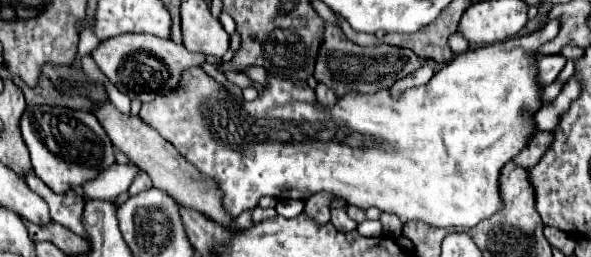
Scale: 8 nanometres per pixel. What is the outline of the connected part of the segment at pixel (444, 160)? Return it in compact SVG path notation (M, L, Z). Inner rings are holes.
M549 22L549 26L545 26L543 30L531 32L527 36L509 38L505 42L497 42L491 46L471 48L463 54L457 54L425 86L409 88L409 90L401 92L401 96L397 96L397 98L391 94L391 90L377 90L377 94L345 94L345 98L337 98L337 102L333 106L321 106L321 102L317 102L313 88L299 86L287 78L277 78L277 76L267 76L267 84L265 84L263 92L253 102L247 102L243 96L235 96L229 90L225 90L219 80L215 80L213 76L209 76L201 68L193 66L189 70L183 70L181 82L171 94L155 98L149 104L143 104L139 116L149 126L153 126L167 142L171 142L177 148L177 152L187 162L191 162L203 176L217 182L219 190L223 192L223 208L233 216L239 216L243 210L255 208L259 204L261 196L273 196L277 200L289 200L291 198L291 200L305 202L313 194L327 192L335 200L343 200L347 206L357 206L361 210L377 206L383 212L397 214L403 222L423 220L425 224L441 226L441 228L473 228L481 220L489 218L491 214L495 214L501 208L501 198L499 198L499 188L497 188L499 170L525 146L527 138L535 132L533 114L543 106L541 88L537 88L537 82L535 82L535 74L537 74L537 70L533 66L537 60L535 52L541 44L553 40L557 36L557 32L559 32L559 22ZM523 108L529 108L529 116L523 116Z

